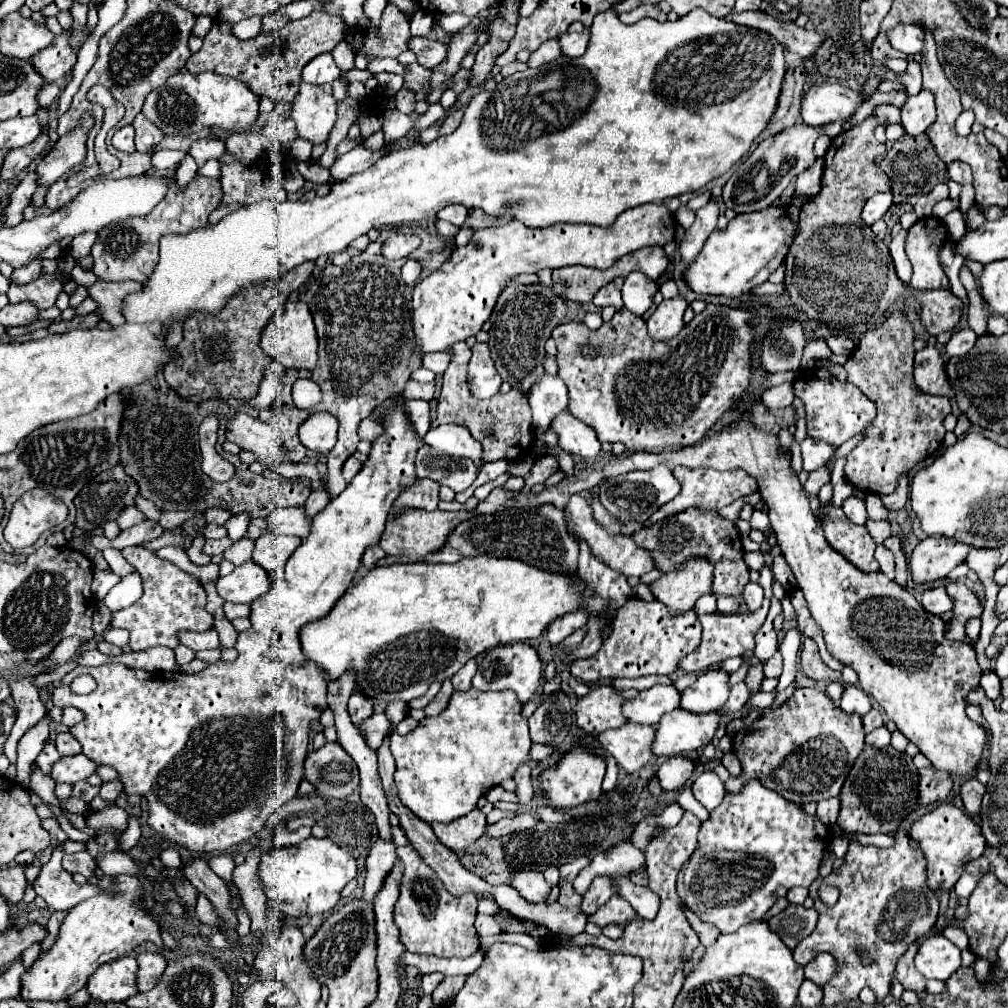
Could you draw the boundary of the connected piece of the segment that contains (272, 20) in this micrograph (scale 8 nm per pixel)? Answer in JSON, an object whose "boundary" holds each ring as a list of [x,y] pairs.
{"boundary":[[[267,15],[263,17],[263,25],[261,25],[261,31],[269,33],[269,31],[275,31],[275,29],[281,29],[287,21],[283,17],[277,17],[277,15]]]}

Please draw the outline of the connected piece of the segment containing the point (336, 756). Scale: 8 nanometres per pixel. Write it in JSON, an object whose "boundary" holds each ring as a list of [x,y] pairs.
{"boundary":[[[325,743],[321,749],[307,755],[305,779],[311,781],[317,787],[317,795],[325,799],[343,799],[359,787],[359,773],[355,769],[355,761],[351,761],[349,753],[339,743]]]}

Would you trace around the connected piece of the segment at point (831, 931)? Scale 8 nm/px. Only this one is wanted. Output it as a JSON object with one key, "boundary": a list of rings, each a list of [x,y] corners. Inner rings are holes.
{"boundary":[[[905,831],[895,833],[895,845],[891,845],[891,847],[861,845],[857,839],[851,839],[847,855],[845,855],[845,863],[837,871],[833,871],[831,875],[827,875],[823,879],[819,877],[819,885],[809,887],[809,895],[815,901],[813,907],[819,913],[819,921],[817,921],[815,931],[797,945],[797,949],[793,953],[795,963],[805,967],[819,953],[833,955],[833,959],[837,961],[837,973],[823,987],[823,1005],[825,1007],[857,999],[857,995],[863,987],[871,987],[879,1001],[885,999],[889,995],[889,987],[891,987],[891,979],[893,979],[893,971],[895,971],[895,961],[907,951],[907,947],[913,941],[925,937],[935,927],[935,921],[937,921],[937,915],[939,915],[939,899],[931,889],[927,889],[927,883],[925,883],[923,853],[919,853],[917,849],[913,849],[909,845]],[[831,879],[833,879],[833,885],[841,891],[841,897],[839,897],[835,907],[823,905],[821,899],[817,897],[817,887],[821,883],[831,885]],[[857,947],[867,949],[869,957],[873,959],[871,967],[863,967],[863,963],[859,961],[859,955],[855,953]]]}

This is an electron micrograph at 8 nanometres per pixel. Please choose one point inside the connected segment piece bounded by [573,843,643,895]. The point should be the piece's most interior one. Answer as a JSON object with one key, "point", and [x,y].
{"point":[619,861]}

